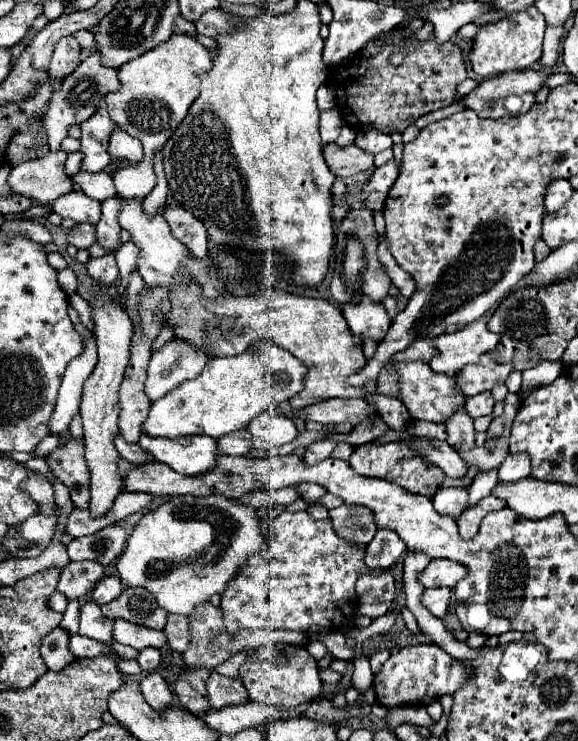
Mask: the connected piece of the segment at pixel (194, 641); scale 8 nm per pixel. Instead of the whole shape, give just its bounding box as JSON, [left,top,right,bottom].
[183,603,309,671]

